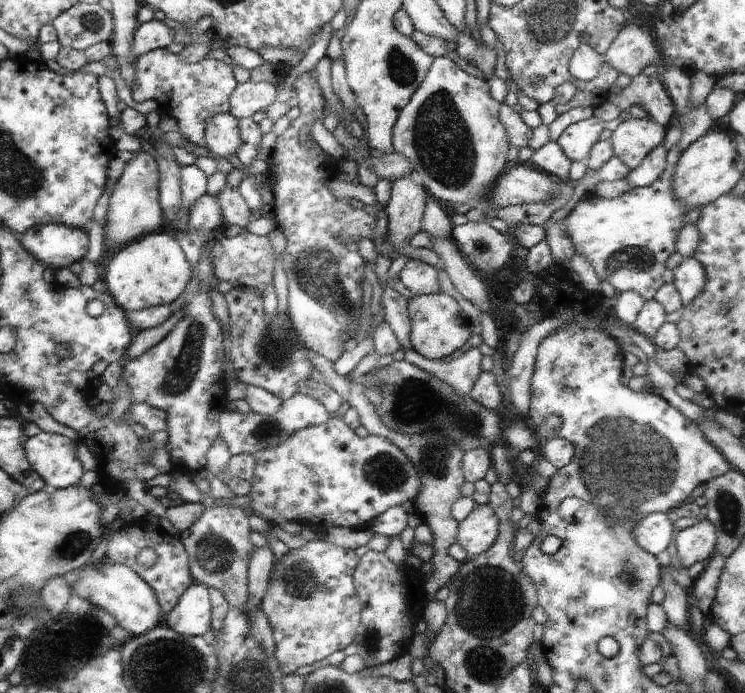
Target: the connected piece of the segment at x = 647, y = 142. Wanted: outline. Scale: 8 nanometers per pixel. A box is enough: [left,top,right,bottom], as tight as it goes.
[610,116,667,171]

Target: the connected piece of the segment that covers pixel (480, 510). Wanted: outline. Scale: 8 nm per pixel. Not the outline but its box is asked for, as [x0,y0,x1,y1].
[457,505,499,558]

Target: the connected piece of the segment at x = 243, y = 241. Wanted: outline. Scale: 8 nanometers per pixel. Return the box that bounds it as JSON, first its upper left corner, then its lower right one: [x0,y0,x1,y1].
[210,230,276,292]

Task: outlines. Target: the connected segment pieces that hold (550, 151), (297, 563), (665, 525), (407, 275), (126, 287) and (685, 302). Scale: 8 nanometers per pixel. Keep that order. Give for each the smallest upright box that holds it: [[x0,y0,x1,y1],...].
[[529,141,571,182],[260,538,362,676],[633,513,674,556],[399,259,440,295],[105,231,193,311],[673,257,707,307]]

